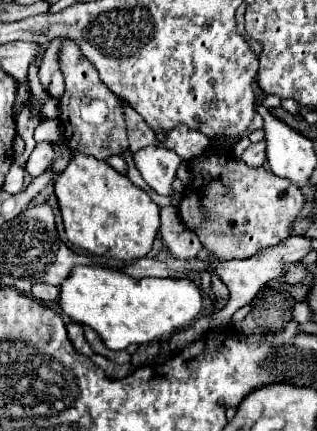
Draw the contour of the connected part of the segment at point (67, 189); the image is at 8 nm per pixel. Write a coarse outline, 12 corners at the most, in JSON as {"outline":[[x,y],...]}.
{"outline":[[75,153],[55,181],[65,235],[141,259],[159,207],[127,175]]}

